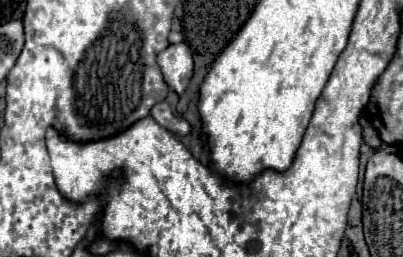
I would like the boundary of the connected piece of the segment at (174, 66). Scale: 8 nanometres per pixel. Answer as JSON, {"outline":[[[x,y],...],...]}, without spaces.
{"outline":[[[185,43],[169,45],[157,55],[157,65],[171,91],[183,95],[193,75],[193,55]]]}

